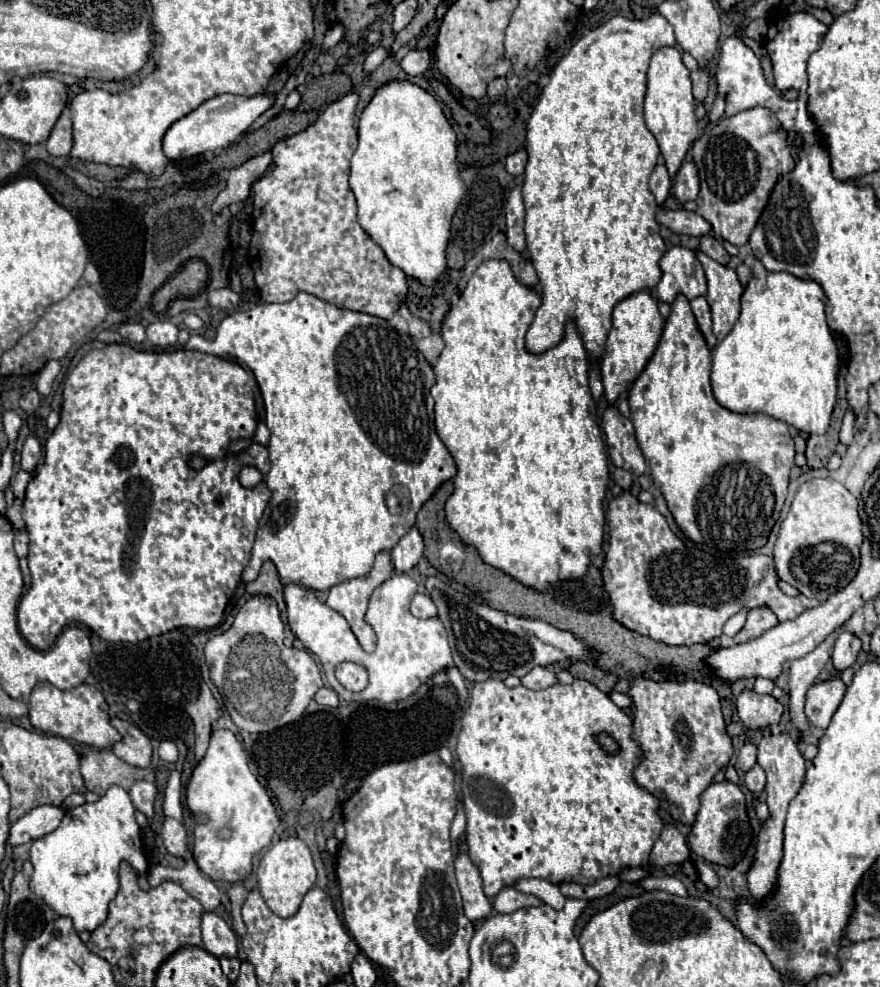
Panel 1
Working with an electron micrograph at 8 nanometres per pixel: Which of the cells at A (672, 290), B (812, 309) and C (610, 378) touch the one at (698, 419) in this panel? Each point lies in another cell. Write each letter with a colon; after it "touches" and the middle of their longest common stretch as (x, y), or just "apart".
A: touches (683, 296)
B: touches (732, 410)
C: touches (650, 358)

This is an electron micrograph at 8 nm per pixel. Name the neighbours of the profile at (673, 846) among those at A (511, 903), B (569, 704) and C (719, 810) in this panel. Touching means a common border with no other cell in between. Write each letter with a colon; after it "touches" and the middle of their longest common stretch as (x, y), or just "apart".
A: apart
B: touches (653, 845)
C: touches (689, 847)

